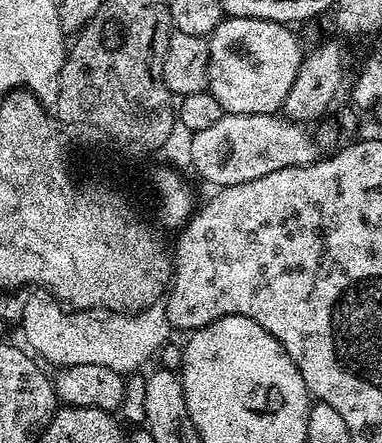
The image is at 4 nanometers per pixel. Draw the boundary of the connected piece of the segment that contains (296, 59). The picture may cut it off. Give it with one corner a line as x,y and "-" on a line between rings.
226,17
208,37
210,45
210,85
208,90
220,101
228,115
272,115
282,111
282,103
288,97
296,81
296,73
304,58
304,50
298,44
291,28
285,23
273,23
267,19

